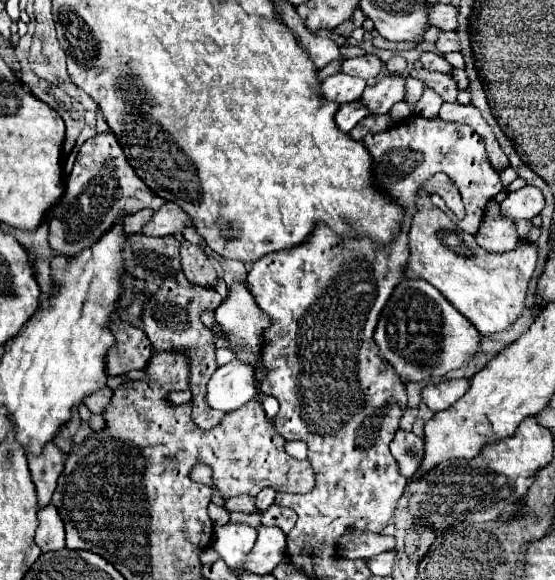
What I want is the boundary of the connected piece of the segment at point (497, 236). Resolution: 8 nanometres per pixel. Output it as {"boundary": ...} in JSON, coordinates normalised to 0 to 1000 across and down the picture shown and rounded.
{"boundary":[[[872,374],[861,402],[858,402],[861,419],[886,436],[908,436],[919,433],[933,422],[937,409],[930,398],[930,381],[926,378],[883,378]]]}

